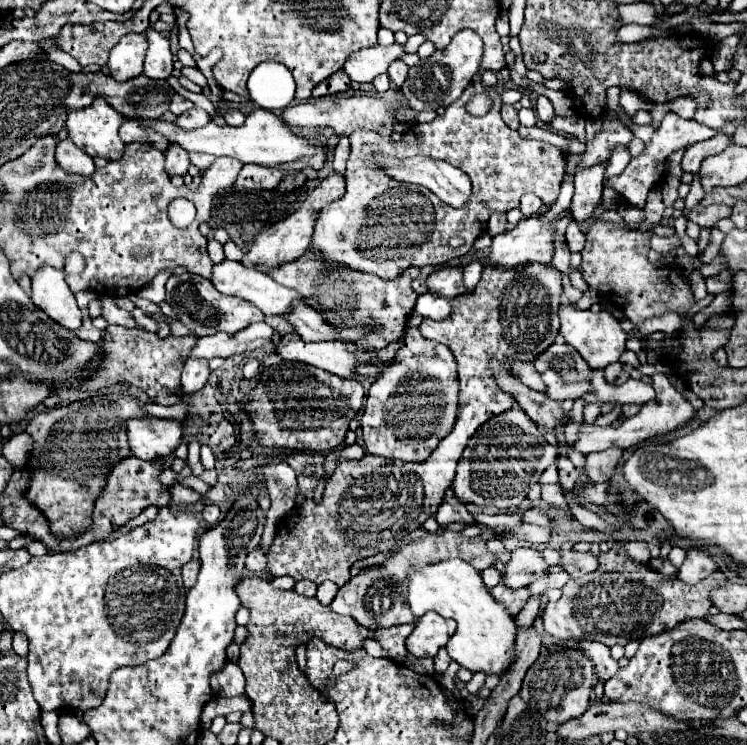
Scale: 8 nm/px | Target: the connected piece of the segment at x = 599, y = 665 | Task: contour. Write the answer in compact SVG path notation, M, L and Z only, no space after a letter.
M579 640L579 650L587 658L593 660L599 680L609 680L619 670L617 662L611 658L609 648L605 644L601 644L601 642L589 642L589 640Z

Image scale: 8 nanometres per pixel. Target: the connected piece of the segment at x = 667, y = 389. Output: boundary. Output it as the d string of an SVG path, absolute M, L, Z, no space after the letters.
M661 372L653 374L651 376L651 384L655 388L655 398L649 400L647 404L643 404L643 408L639 410L639 414L627 418L623 424L619 426L597 426L597 424L581 424L581 430L579 430L579 438L577 442L573 444L575 450L583 452L583 454L589 454L589 452L599 452L599 450L607 450L611 446L617 446L617 448L631 448L651 436L657 436L657 434L665 434L665 432L671 432L675 430L677 426L689 422L695 414L695 408L671 386L669 378Z

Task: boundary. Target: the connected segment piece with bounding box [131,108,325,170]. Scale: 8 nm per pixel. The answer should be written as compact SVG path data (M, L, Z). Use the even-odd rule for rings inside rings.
M255 110L245 118L245 124L239 128L231 126L217 126L215 122L209 122L203 128L185 130L177 126L175 122L161 120L161 118L131 118L139 122L143 128L151 128L153 132L165 136L171 144L179 144L187 152L205 152L213 156L231 156L241 160L243 164L261 164L267 168L279 168L279 170L301 170L303 166L313 166L315 170L323 168L325 162L325 150L323 142L317 140L303 140L301 136L293 134L273 112L267 110Z

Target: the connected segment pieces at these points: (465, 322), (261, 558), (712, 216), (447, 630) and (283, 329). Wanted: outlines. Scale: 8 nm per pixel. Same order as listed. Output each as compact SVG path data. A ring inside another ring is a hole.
M527 264L527 266L519 266L517 270L507 270L507 272L503 272L503 268L485 268L485 270L483 270L483 276L481 276L481 280L479 280L479 284L477 284L477 288L475 288L473 294L455 296L455 298L451 300L453 314L451 314L449 318L439 320L439 322L427 320L427 318L425 318L425 320L421 322L421 326L419 326L421 334L423 334L425 338L429 338L429 340L435 340L435 342L445 344L445 346L453 352L455 362L457 362L457 370L459 370L459 410L457 410L457 420L455 420L455 424L453 424L453 430L439 442L439 446L431 452L431 456L429 456L425 462L413 462L413 464L409 464L409 462L401 462L401 460L379 458L379 456L373 456L373 454L365 454L363 460L341 460L341 462L337 464L337 468L335 468L335 474L327 480L327 486L325 486L325 492L323 492L323 500L321 500L319 504L315 504L315 502L311 500L311 494L313 494L313 488L315 488L315 484L317 484L317 478L321 478L321 474L323 474L323 468L321 468L321 466L323 466L325 456L323 456L323 454L315 454L315 452L287 452L287 454L281 454L281 458L297 472L299 490L305 494L305 502L303 502L301 506L293 508L285 518L281 518L281 522L279 522L279 526L277 526L277 536L275 536L273 546L271 546L269 554L267 554L271 574L273 574L273 576L291 576L291 578L295 578L295 580L313 580L313 582L317 582L317 584L321 584L321 582L325 582L325 580L331 580L331 582L335 582L337 586L343 586L343 584L349 580L349 570L351 570L351 566L353 566L357 560L363 560L363 558L375 556L375 554L379 554L379 552L385 552L385 550L389 550L397 540L401 540L405 534L409 534L409 532L415 530L415 528L421 528L423 522L425 522L429 516L433 516L433 514L437 512L439 504L443 502L445 490L453 484L455 466L457 466L457 462L459 462L459 458L461 458L463 448L467 446L467 440L475 434L475 430L477 430L483 422L487 422L491 416L497 416L499 412L505 412L505 410L511 408L513 402L515 402L513 396L505 394L505 392L495 384L495 380L493 380L493 376L491 376L491 368L489 368L489 358L491 358L491 356L497 356L497 358L505 364L505 368L509 368L509 364L507 364L509 358L521 360L521 362L531 362L539 352L543 352L543 348L547 348L547 344L553 344L553 342L555 342L555 336L557 336L557 332L559 332L559 318L555 316L555 308L559 308L559 300L561 300L561 274L559 274L557 270L553 270L553 268L543 268L541 264ZM307 466L315 466L315 474L313 474L313 476L305 476L305 474L303 474L303 470L305 470Z
M255 548L255 550L251 550L247 554L247 562L245 562L247 570L251 570L251 572L263 572L265 564L267 564L267 558L265 558L265 554L259 548Z
M725 204L695 206L693 210L683 210L683 216L687 216L687 220L691 220L691 222L695 222L699 226L711 228L721 218L729 218L731 216L731 206L725 206Z
M427 612L415 620L415 628L407 636L405 646L417 658L433 658L437 650L447 644L451 632L455 632L455 620L447 620L435 612Z
M267 316L267 324L273 326L277 332L287 334L287 332L295 332L295 328L291 326L291 322L287 322L283 316Z

